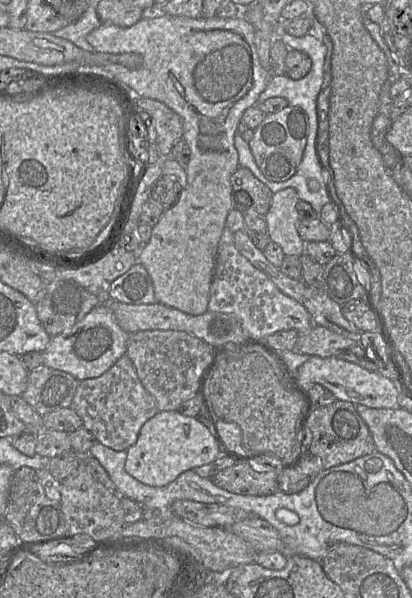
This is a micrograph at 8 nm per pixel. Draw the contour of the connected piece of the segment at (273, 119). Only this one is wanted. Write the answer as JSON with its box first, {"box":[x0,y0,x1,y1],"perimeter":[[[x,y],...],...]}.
{"box":[248,105,308,182],"perimeter":[[[288,105],[278,112],[267,114],[254,130],[254,135],[248,143],[263,175],[270,181],[283,182],[296,173],[302,161],[308,136],[308,115],[302,108]]]}

